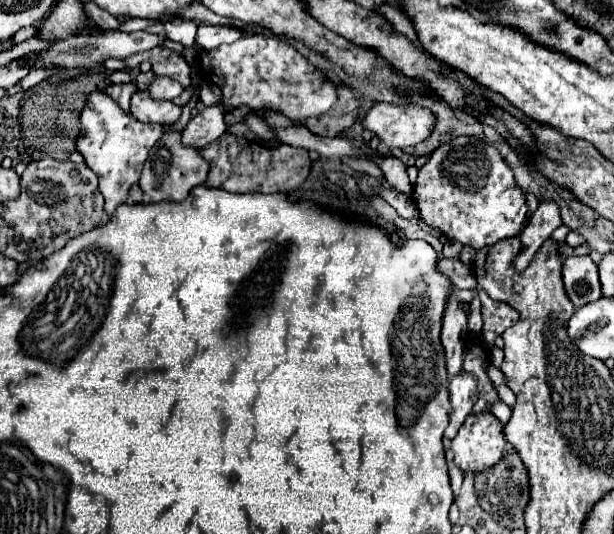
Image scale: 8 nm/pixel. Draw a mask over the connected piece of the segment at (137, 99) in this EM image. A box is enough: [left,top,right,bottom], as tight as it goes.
[131,91,181,125]

